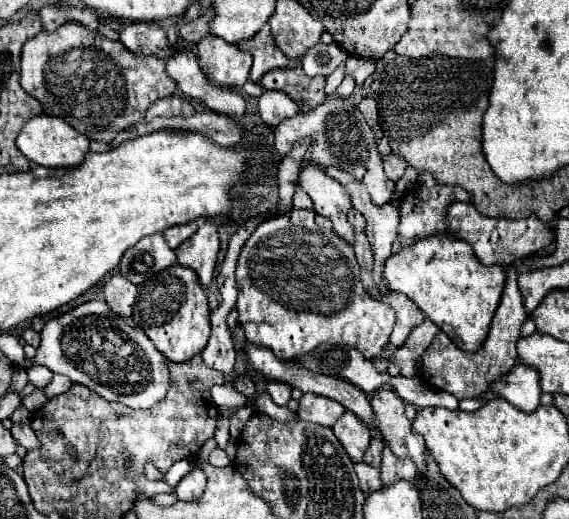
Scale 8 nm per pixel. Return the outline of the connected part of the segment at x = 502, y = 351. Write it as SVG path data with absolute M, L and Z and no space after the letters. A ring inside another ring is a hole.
M509 268L501 304L495 312L489 336L487 336L485 344L481 346L481 350L463 352L443 332L439 332L435 336L433 344L425 350L425 354L421 358L421 372L423 372L425 380L435 388L453 394L457 400L481 398L493 382L497 382L501 376L505 376L517 364L515 344L519 340L519 330L521 330L521 324L525 320L527 320L527 314L525 314L525 308L523 308L521 292L517 288L517 274L515 274L513 268Z

